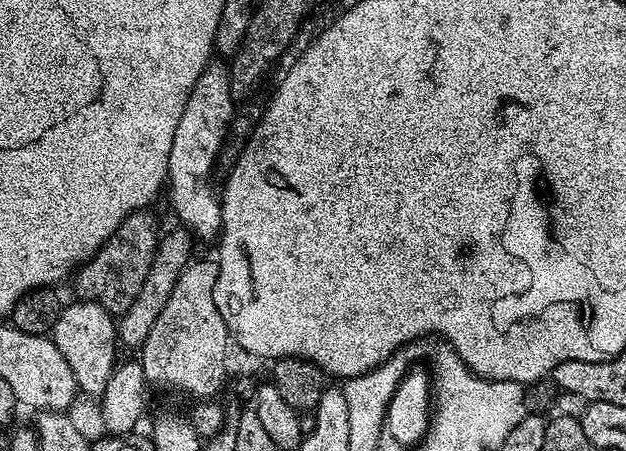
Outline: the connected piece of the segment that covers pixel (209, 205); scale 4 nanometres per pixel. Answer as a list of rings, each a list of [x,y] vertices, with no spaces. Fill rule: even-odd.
[[[215,64],[206,65],[193,87],[189,103],[185,105],[185,111],[181,115],[181,123],[177,123],[177,132],[173,135],[173,147],[169,147],[167,168],[166,184],[169,189],[171,185],[171,209],[179,216],[178,224],[194,234],[200,242],[201,240],[214,242],[223,227],[223,202],[217,185],[215,189],[214,183],[211,182],[211,172],[216,172],[219,153],[223,151],[227,142],[227,133],[237,112],[237,102],[231,98],[231,77],[227,74],[225,66]]]

